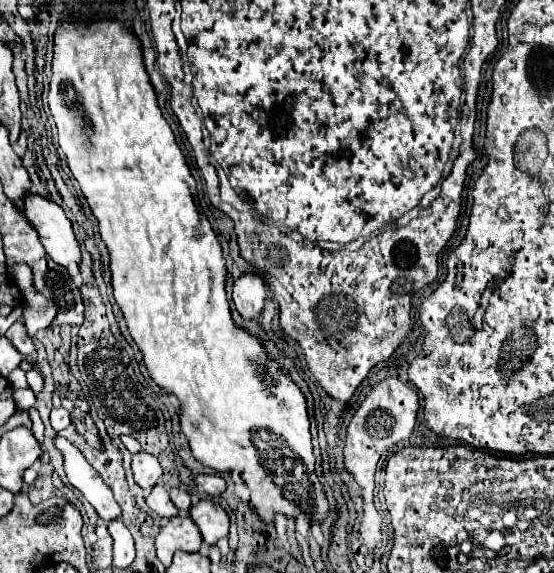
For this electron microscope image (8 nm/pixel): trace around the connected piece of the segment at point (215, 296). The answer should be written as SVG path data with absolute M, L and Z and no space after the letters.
M65 20L55 32L51 90L53 90L53 96L59 96L55 92L61 90L61 102L49 102L49 108L51 108L51 114L53 114L57 130L59 130L59 146L67 156L69 170L71 170L73 178L79 182L81 192L87 198L87 202L93 210L93 216L99 222L99 234L109 252L109 268L111 268L111 284L113 284L115 302L123 312L123 318L127 322L127 330L129 330L131 338L135 340L135 344L139 346L139 350L143 354L143 362L149 370L149 376L155 380L155 384L159 388L177 396L177 400L181 404L179 424L181 424L181 432L189 440L191 454L195 456L195 460L199 460L207 468L213 468L217 472L227 472L227 474L235 472L237 476L241 476L241 480L251 490L251 506L257 510L257 514L261 516L261 520L265 524L275 524L277 514L283 514L293 520L301 518L307 524L311 524L311 522L321 524L329 514L329 502L325 496L325 488L315 474L315 454L313 454L313 444L311 444L305 394L293 382L289 372L279 362L271 360L263 342L255 334L249 334L245 328L239 328L231 316L229 300L225 294L225 260L221 256L221 244L219 244L215 232L211 230L209 220L199 212L195 198L185 182L185 180L193 180L193 176L187 168L185 156L175 142L175 136L173 136L169 124L165 122L165 118L157 106L157 96L149 82L149 74L143 64L143 52L141 52L139 42L135 40L135 36L129 30L125 30L119 22L113 22L113 20L99 20L99 22L87 24L87 26Z

